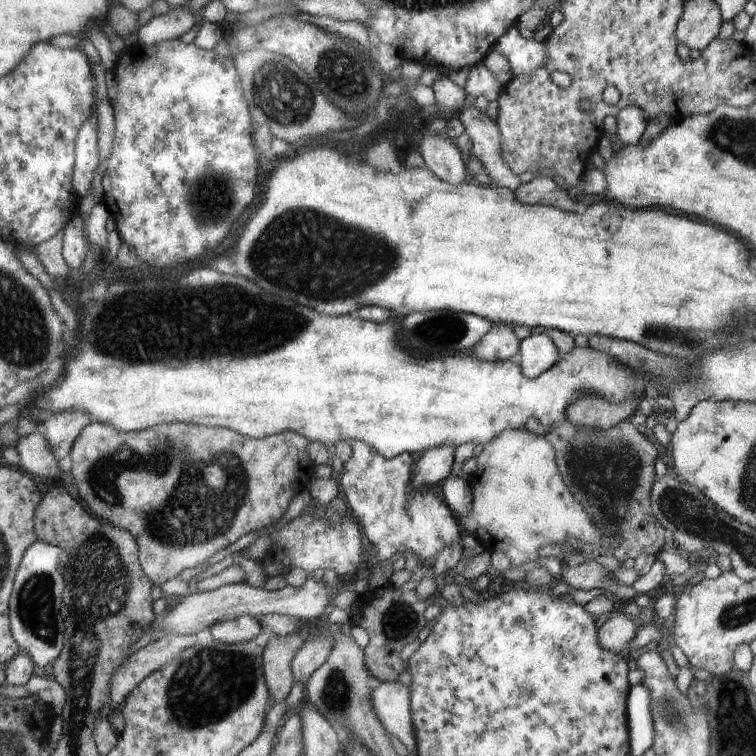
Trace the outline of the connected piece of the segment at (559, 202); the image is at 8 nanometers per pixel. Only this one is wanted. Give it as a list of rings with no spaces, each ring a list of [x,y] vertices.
[[[540,176],[513,192],[522,205],[547,205],[566,213],[575,213],[575,201],[565,190],[560,190],[552,178]]]

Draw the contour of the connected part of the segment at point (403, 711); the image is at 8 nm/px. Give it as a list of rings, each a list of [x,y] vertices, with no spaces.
[[[398,681],[374,682],[369,700],[375,718],[380,720],[386,733],[398,738],[410,753],[417,754],[409,688]]]

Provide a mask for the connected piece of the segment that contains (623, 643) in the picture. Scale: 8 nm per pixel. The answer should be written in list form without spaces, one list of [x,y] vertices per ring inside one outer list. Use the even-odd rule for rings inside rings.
[[[617,606],[612,617],[599,629],[597,640],[605,650],[613,654],[624,654],[629,648],[630,642],[636,636],[638,623],[635,618],[623,612]]]

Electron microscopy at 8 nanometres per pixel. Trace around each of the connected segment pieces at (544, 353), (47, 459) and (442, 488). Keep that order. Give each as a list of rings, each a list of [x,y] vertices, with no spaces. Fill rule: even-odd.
[[[531,334],[519,342],[517,361],[525,378],[537,378],[555,366],[560,358],[561,354],[547,335]]]
[[[37,430],[29,436],[18,437],[15,447],[20,457],[18,465],[26,475],[32,474],[46,479],[57,478],[59,463],[55,460],[53,451],[42,432]]]
[[[451,473],[439,485],[439,493],[442,495],[446,505],[451,509],[456,520],[461,515],[469,513],[473,504],[473,493],[470,481],[465,481],[460,475]]]

